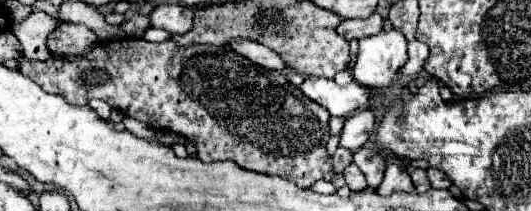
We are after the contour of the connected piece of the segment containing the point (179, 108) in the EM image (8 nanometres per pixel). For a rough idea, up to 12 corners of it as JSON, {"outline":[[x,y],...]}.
{"outline":[[125,37],[21,57],[205,163],[331,181],[329,113],[229,45]]}

